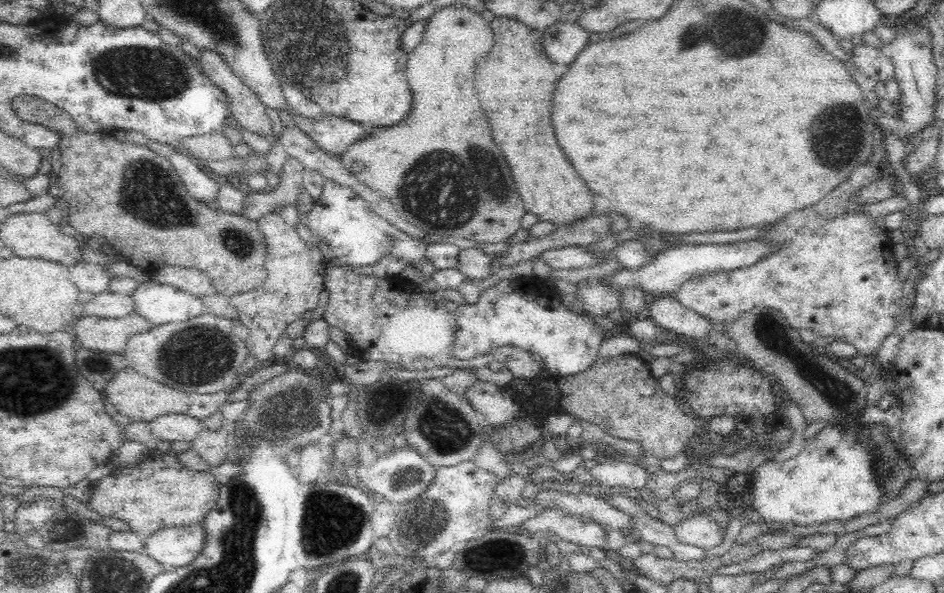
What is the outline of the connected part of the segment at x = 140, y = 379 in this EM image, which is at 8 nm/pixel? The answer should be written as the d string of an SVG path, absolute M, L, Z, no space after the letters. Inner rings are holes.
M128 366L124 370L116 372L114 378L108 382L102 392L105 401L114 404L118 413L128 416L133 421L150 422L167 414L183 414L200 420L209 418L226 402L229 390L222 390L214 394L182 392L171 386L150 380Z

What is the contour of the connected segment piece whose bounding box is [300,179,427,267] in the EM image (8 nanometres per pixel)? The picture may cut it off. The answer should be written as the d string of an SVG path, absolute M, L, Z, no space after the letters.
M326 179L321 195L314 201L314 208L300 217L300 223L308 227L322 243L328 245L333 256L343 266L376 267L381 258L391 256L396 260L419 267L427 250L425 242L407 236L388 221L377 216L369 205L350 188Z

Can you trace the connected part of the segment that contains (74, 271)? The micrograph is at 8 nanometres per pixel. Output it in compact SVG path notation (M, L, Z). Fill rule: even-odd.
M80 261L68 267L68 270L72 283L79 288L82 295L105 292L111 282L110 271L100 264L86 264Z

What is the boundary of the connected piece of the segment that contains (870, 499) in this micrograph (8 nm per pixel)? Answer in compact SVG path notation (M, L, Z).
M823 427L818 434L807 440L807 445L795 458L775 462L767 460L755 471L752 478L752 507L764 520L804 526L849 518L874 512L880 504L889 501L876 481L875 458L866 445L860 445L857 436L846 429Z

